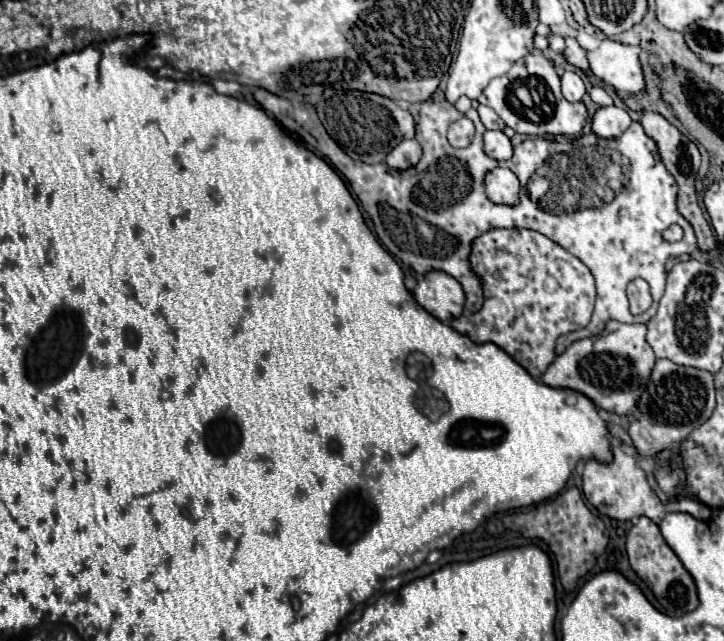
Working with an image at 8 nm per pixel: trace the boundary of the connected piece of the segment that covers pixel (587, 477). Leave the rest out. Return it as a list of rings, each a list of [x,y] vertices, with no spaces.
[[[613,449],[615,459],[611,465],[601,465],[597,461],[587,461],[583,471],[583,495],[599,511],[599,515],[611,517],[615,521],[631,521],[635,517],[649,517],[653,523],[661,523],[665,517],[665,505],[653,495],[645,471],[639,463],[619,449]]]

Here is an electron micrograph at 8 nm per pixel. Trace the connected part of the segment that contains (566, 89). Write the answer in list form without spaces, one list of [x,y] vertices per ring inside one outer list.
[[[565,71],[561,75],[561,83],[563,83],[563,97],[571,103],[577,103],[583,99],[583,95],[587,93],[583,79],[575,73],[575,71]]]

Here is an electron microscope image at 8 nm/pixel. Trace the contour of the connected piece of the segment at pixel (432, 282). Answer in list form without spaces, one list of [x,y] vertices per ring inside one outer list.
[[[429,271],[413,289],[415,301],[443,323],[459,317],[463,311],[463,289],[459,281],[441,271]]]

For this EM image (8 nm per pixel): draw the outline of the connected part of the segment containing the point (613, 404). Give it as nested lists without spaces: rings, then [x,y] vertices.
[[[609,321],[607,329],[601,335],[575,341],[565,349],[565,353],[557,355],[541,375],[541,381],[549,387],[569,387],[581,391],[587,397],[595,399],[595,405],[599,409],[609,409],[619,415],[635,413],[637,399],[649,383],[649,375],[655,365],[655,355],[645,341],[645,333],[645,325],[625,325],[619,321]]]

